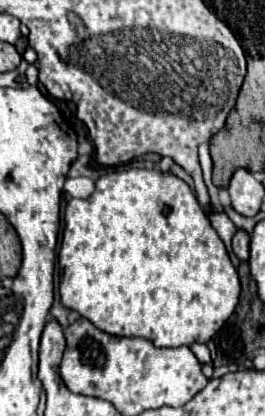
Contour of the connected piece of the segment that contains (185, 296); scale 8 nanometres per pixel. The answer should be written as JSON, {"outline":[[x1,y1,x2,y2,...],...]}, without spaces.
{"outline":[[132,168,132,170,116,170,110,174,104,174,96,180,96,192,82,200,82,198,72,198,66,206,64,212,64,236,62,236,62,246,58,254,58,264,60,264,60,300,62,306,68,310,78,312,82,318,88,318,98,330,108,332,112,336,140,336,150,340,156,348,174,348,174,346,190,346,194,342,206,344,210,342,216,332,224,326,224,322,234,314,240,298,240,280,238,272,230,262,230,256,218,238,216,230,212,228,206,212,202,210,200,202,196,200,194,192,190,186,176,178,174,174,164,174,156,170,144,170,144,168]]}

